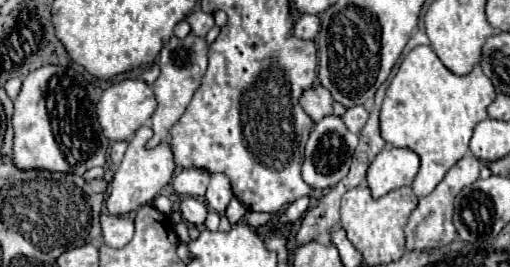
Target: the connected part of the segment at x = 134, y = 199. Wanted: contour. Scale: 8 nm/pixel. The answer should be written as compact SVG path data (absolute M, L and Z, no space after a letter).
M148 125L140 127L134 135L134 139L130 141L124 159L120 163L120 167L114 173L114 179L110 181L110 193L106 199L106 207L110 211L110 215L128 215L130 211L136 211L138 207L154 201L154 197L158 195L158 191L170 183L172 173L174 173L174 159L172 159L172 151L168 143L158 145L156 149L146 149L146 141L152 137L152 129Z

